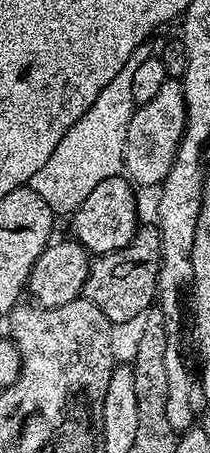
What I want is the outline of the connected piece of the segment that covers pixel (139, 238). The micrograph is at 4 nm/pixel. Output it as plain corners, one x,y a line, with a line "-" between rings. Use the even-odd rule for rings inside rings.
144,224
125,247
96,256
92,260
83,296
93,303
93,307
100,309
101,315
105,315
112,326
120,327
134,317
142,318
152,308
159,292
160,267
161,235
154,224

